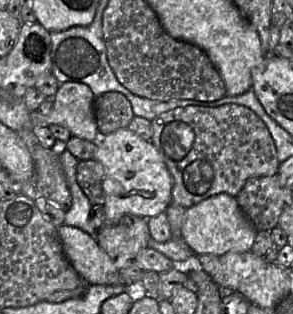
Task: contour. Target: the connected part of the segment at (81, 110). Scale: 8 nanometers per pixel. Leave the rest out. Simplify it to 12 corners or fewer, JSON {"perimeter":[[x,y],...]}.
{"perimeter":[[83,83],[60,84],[49,115],[34,126],[60,125],[97,142],[95,96]]}

